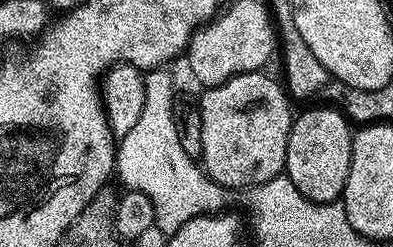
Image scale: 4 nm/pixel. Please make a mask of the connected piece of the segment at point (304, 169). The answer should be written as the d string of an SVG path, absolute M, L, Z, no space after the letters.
M325 108L329 109L298 112L287 139L284 176L289 177L301 194L312 201L338 200L344 194L347 175L351 171L354 134L351 122L340 108Z

